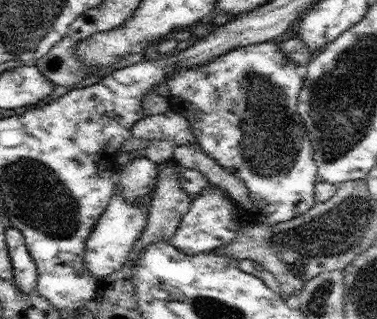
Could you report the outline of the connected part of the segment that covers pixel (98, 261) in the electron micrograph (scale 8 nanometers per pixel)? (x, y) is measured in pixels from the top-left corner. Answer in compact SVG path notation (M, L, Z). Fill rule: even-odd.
M116 188L106 210L103 211L96 226L93 227L94 230L92 230L90 238L86 240L85 265L90 274L98 280L120 270L129 260L133 245L140 239L148 221L149 208L146 208L146 204L144 202L128 204Z

